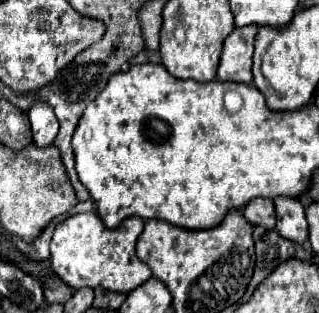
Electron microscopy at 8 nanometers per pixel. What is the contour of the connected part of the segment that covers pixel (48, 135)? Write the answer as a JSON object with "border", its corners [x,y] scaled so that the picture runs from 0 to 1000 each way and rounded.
{"border":[[[113,326],[88,351],[94,371],[94,403],[100,403],[100,435],[119,466],[157,466],[182,428],[182,383],[144,326]]]}

